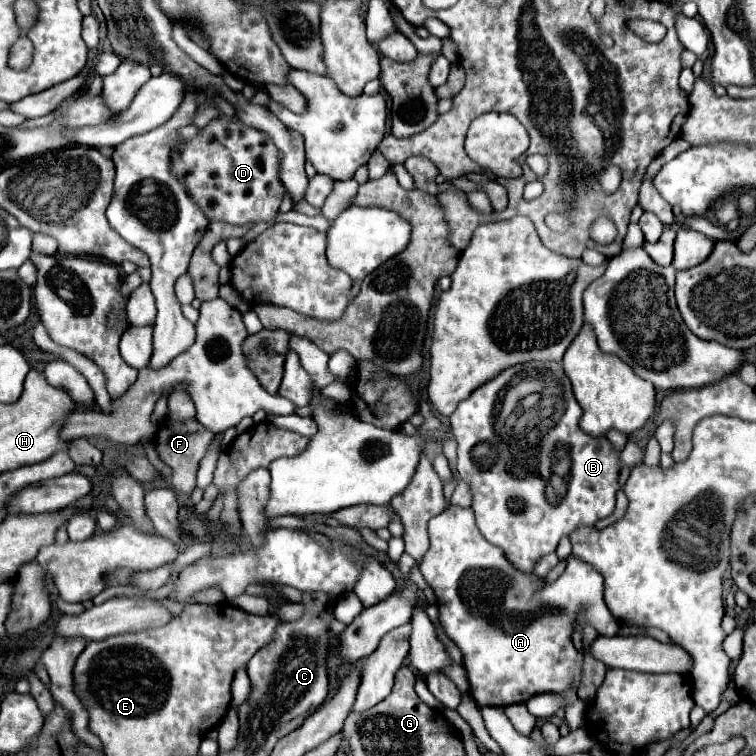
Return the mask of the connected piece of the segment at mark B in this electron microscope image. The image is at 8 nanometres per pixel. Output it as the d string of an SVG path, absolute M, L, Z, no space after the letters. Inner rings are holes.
M517 364L501 372L495 380L489 380L479 390L475 390L467 400L463 400L457 410L451 414L451 432L457 440L457 472L471 486L473 492L473 512L481 534L499 548L505 550L505 556L515 564L515 568L523 572L533 572L533 566L545 554L555 552L559 540L569 536L579 526L595 526L597 520L607 518L615 510L615 494L621 488L619 472L621 458L613 444L605 438L593 438L579 428L579 420L583 410L571 392L569 378L565 376L561 364ZM513 386L527 386L527 396L513 406L513 410L505 410L501 402L505 394ZM545 414L563 414L561 420L545 432ZM559 446L567 446L571 452L571 470L565 494L557 496L551 488L551 466L553 466L553 450Z

